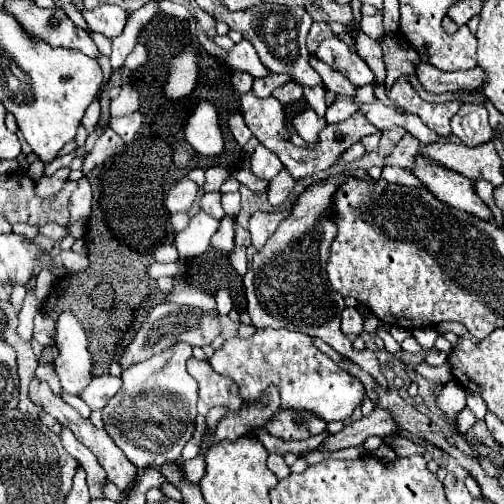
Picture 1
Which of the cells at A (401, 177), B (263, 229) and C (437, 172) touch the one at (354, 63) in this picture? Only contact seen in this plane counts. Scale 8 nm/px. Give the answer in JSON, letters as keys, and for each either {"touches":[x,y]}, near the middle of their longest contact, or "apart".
{"A":"apart","B":"apart","C":"apart"}

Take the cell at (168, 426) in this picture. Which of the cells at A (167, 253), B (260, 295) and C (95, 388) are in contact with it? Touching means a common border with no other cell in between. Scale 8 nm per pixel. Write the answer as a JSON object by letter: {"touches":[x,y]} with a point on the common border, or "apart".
{"A":"apart","B":"apart","C":{"touches":[115,394]}}

